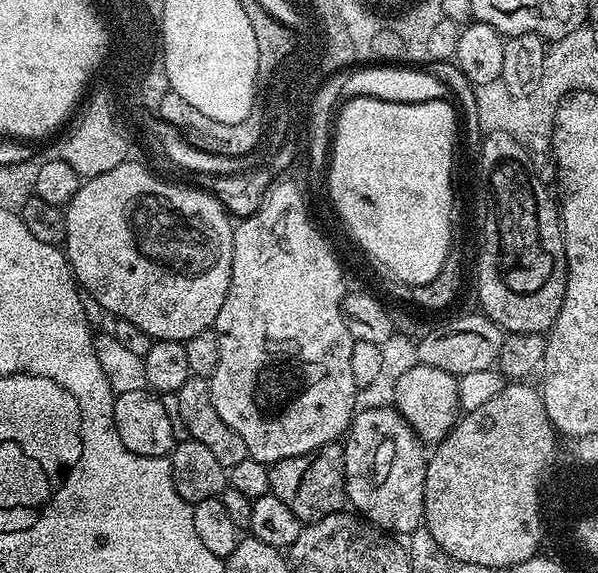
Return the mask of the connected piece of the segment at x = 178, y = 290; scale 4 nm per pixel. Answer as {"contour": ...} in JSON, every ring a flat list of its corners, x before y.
{"contour":[[126,161,110,173,102,173,93,179,84,179,78,193,68,202,66,208,66,254,69,268,79,286,85,292,92,294,92,299,100,307,105,307,116,319,130,321,130,325,138,325,145,333,158,339,179,339,181,341,194,337,198,333,215,328,218,309,222,309,222,301,226,301,226,293,230,289,232,276,232,232,233,220,224,206,207,191,197,189,191,185,179,187,176,183,167,183,156,175,151,175,140,163]]}

